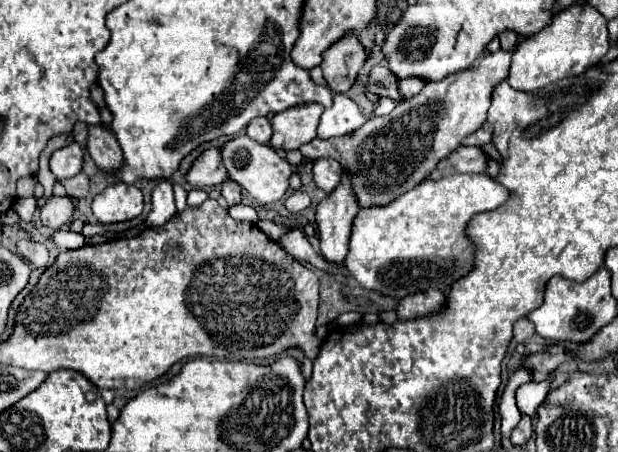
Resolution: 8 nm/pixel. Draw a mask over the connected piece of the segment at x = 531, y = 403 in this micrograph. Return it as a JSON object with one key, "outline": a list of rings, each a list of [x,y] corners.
{"outline":[[[552,379],[540,383],[529,382],[521,385],[516,391],[517,406],[522,414],[533,417],[537,407],[548,394]]]}

